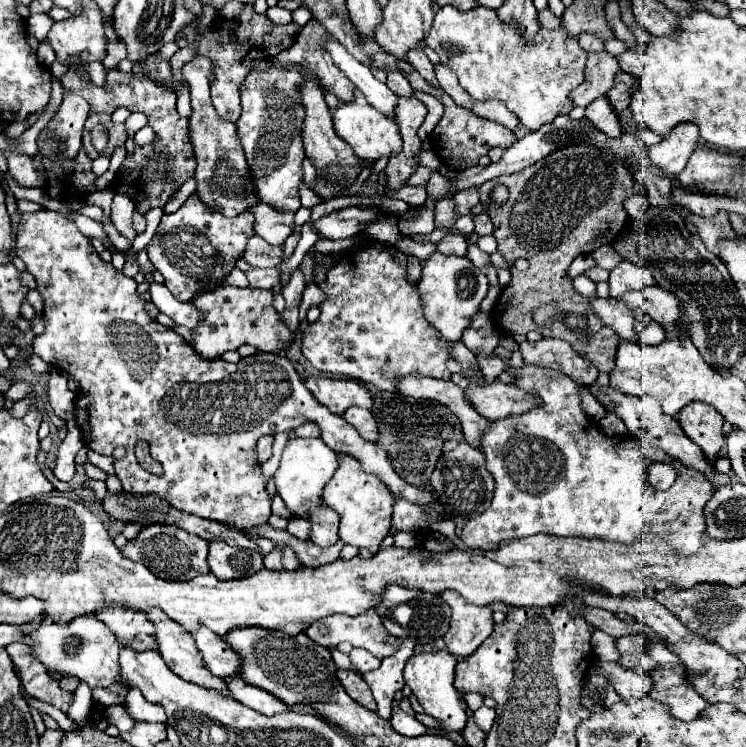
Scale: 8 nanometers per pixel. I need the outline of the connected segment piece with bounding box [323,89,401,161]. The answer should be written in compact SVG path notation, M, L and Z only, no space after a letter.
M323 89L323 95L325 95L325 101L333 113L333 123L335 123L335 131L341 139L345 139L355 155L359 159L365 159L365 161L377 161L381 157L389 157L393 155L393 151L399 151L399 143L401 143L401 135L399 135L399 125L395 119L387 117L385 113L377 111L375 107L371 107L365 99L365 95L355 89L355 99L351 103L345 103L341 101L339 97L335 97L329 89Z

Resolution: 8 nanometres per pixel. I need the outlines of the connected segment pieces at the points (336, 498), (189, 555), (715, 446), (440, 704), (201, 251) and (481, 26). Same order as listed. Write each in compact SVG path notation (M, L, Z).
M345 453L339 455L339 469L335 471L333 479L323 489L323 501L335 509L341 517L339 523L339 537L347 545L355 547L367 547L369 551L377 551L383 537L389 533L389 519L391 519L391 491L387 485L367 471L363 471L361 463Z
M151 525L141 529L139 535L121 549L121 553L131 561L147 565L147 569L161 579L191 579L209 573L207 541L171 525Z
M687 403L679 413L677 421L685 435L697 443L705 453L707 459L715 461L717 453L725 445L725 433L723 433L723 417L713 407L707 407L707 403Z
M419 651L409 657L405 665L405 683L411 687L419 703L423 705L425 713L441 721L441 729L445 731L461 731L467 721L467 713L461 703L459 691L453 687L453 667L457 665L457 657L447 651Z
M197 193L175 211L161 217L159 229L147 245L147 255L153 267L163 275L165 287L179 301L191 301L195 293L213 281L221 281L235 267L235 259L241 257L247 237L251 237L251 211L243 211L237 217L225 217L221 211L201 203Z
M441 7L435 13L425 45L437 51L441 61L457 73L461 87L475 99L493 97L505 101L529 131L537 131L557 115L569 113L573 107L569 91L583 81L587 59L577 39L567 39L559 17L545 9L537 19L541 31L535 37L535 45L525 47L523 37L513 27L505 27L493 9L477 7L461 13L455 7Z

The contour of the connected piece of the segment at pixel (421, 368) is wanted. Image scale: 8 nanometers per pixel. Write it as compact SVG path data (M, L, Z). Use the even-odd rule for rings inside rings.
M371 241L365 249L359 251L359 257L357 261L337 261L325 275L325 281L319 283L319 289L325 293L325 301L319 303L319 309L321 314L317 322L310 324L308 330L305 332L302 340L303 355L311 361L313 367L317 367L319 371L327 371L327 373L333 373L333 375L345 375L345 377L355 377L355 379L361 379L363 383L371 383L383 391L391 391L395 393L397 389L397 381L405 375L411 375L411 373L419 373L419 375L427 375L427 377L433 377L433 379L443 379L443 381L449 381L451 379L451 371L447 369L447 361L451 359L451 341L443 339L443 335L425 319L423 315L423 305L421 305L421 297L417 293L417 287L415 285L409 285L407 283L407 273L405 273L405 267L407 267L407 255L401 253L397 247L389 245L389 243L383 243L383 241Z

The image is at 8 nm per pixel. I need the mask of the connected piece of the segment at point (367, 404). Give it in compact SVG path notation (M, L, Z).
M309 375L305 379L305 385L315 395L315 399L319 399L319 403L325 403L325 407L335 415L343 415L343 411L351 405L365 409L371 409L373 405L369 391L353 379L329 379Z

